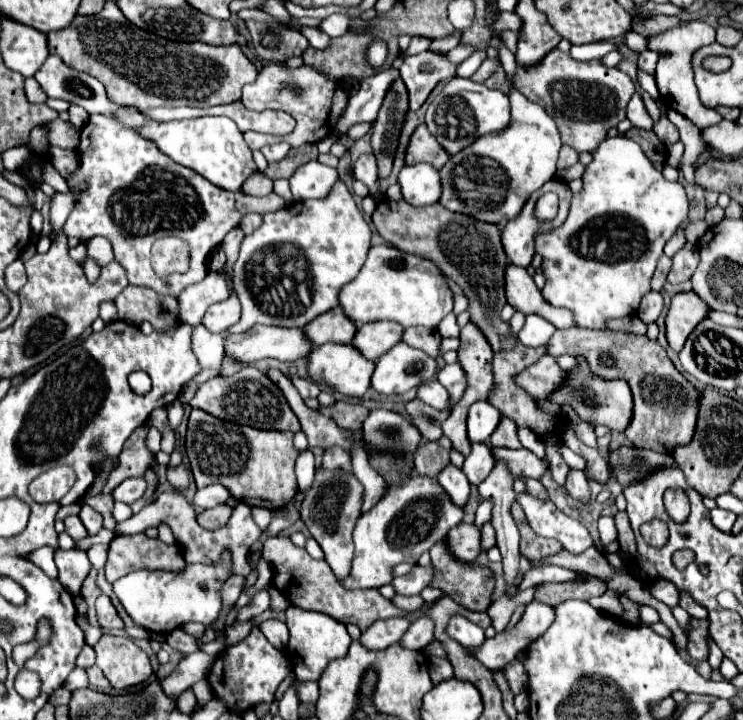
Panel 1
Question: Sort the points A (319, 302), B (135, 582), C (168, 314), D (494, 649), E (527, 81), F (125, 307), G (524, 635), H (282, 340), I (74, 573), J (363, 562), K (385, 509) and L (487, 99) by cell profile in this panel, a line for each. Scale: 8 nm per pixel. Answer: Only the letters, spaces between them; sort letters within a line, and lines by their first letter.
A
B
C F
D G
E
H
I
J K
L

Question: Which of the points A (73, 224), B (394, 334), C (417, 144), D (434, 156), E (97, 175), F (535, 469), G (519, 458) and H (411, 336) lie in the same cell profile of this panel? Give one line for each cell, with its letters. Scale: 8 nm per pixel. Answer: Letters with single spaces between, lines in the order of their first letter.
A E
B
C D
F G
H

